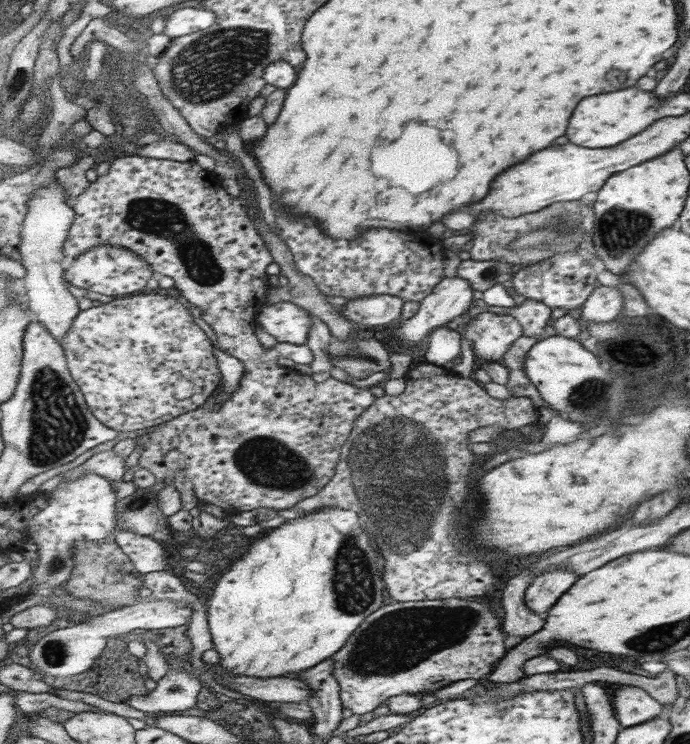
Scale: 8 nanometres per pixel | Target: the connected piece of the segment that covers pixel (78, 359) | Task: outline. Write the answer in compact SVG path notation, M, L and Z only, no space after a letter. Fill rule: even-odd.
M163 293L133 294L131 297L117 297L113 301L103 303L102 305L91 307L86 311L83 310L75 318L74 325L66 334L66 337L60 341L65 349L65 354L68 360L71 374L75 382L82 387L83 394L86 396L86 401L94 415L105 425L113 430L118 430L121 433L136 434L147 429L152 429L158 425L166 424L173 421L185 413L197 410L199 407L206 404L209 398L212 398L217 391L223 374L219 370L218 358L213 354L213 343L207 336L207 331L203 330L202 321L194 319L191 315L191 310L185 304L183 299L175 299Z

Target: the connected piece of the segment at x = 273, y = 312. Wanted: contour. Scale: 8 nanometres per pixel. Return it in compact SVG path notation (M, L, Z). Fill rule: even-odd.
M281 301L265 306L258 314L259 324L271 334L278 343L305 344L310 337L314 322L307 310Z

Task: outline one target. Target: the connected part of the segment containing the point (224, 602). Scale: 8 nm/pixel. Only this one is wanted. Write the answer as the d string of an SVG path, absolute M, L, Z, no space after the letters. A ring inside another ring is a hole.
M323 506L315 514L305 514L303 518L289 520L278 528L267 531L265 536L256 539L245 548L239 560L235 561L227 572L218 580L212 598L209 602L209 626L213 634L215 650L223 654L223 670L229 676L253 676L253 678L277 678L287 676L291 672L303 672L313 666L321 664L337 654L359 628L376 610L379 610L387 600L384 574L381 574L381 564L375 554L375 548L371 546L371 537L363 528L359 520L361 516L354 510L343 510L337 506Z

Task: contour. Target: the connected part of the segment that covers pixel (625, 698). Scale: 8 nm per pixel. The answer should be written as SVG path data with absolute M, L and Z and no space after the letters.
M619 684L612 698L617 717L624 728L654 721L663 712L663 704L639 686Z

